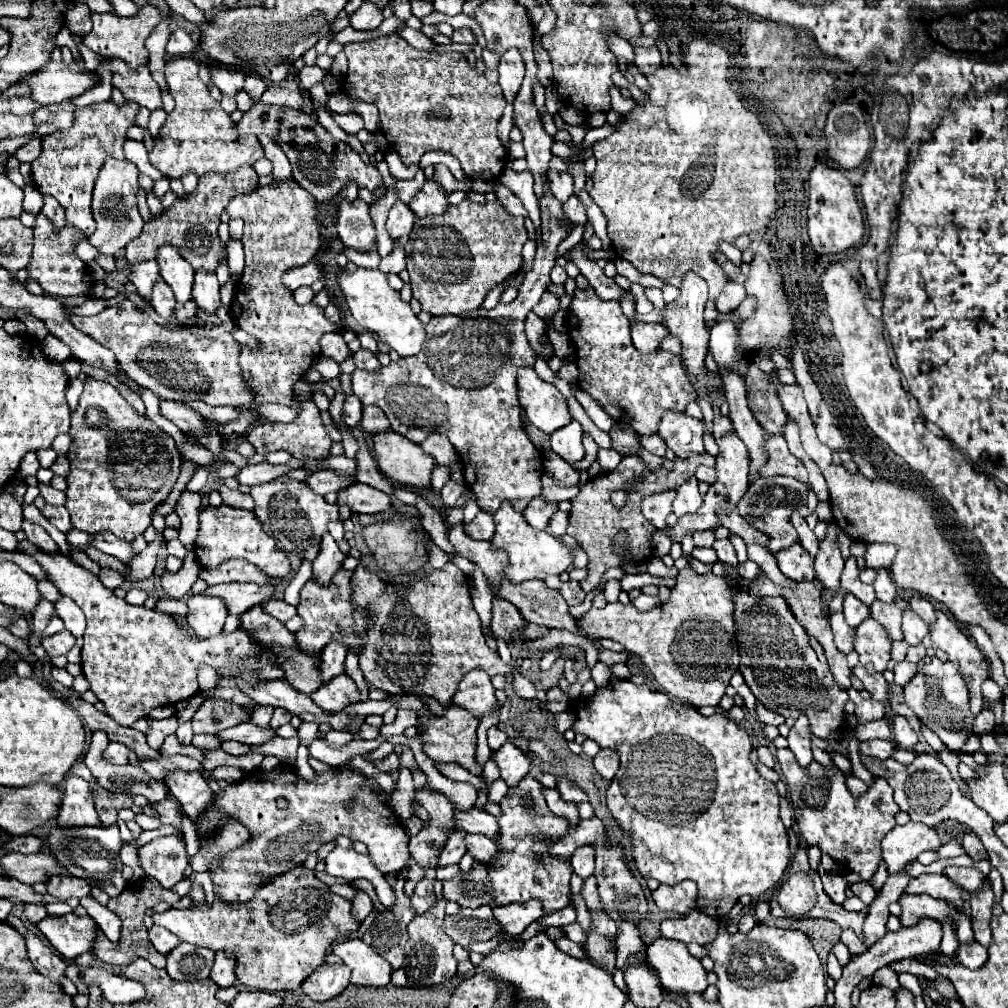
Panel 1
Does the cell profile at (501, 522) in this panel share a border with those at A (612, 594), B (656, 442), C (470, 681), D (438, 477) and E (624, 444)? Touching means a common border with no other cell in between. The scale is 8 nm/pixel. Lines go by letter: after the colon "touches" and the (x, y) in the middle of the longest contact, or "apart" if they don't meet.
A: apart
B: apart
C: apart
D: apart
E: apart

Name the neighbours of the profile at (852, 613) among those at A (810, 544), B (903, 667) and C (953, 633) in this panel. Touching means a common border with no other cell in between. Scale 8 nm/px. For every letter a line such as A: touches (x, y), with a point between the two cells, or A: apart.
A: apart
B: apart
C: apart

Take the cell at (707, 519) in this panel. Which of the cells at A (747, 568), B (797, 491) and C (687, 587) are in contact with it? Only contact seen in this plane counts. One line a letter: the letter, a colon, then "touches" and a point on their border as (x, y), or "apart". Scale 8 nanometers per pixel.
A: apart
B: touches (742, 495)
C: apart

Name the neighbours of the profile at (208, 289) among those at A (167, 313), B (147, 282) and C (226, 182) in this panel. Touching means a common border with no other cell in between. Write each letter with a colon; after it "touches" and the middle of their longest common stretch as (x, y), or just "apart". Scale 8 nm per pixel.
A: apart
B: apart
C: touches (205, 271)

